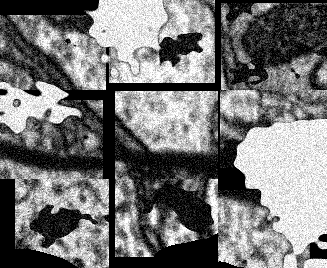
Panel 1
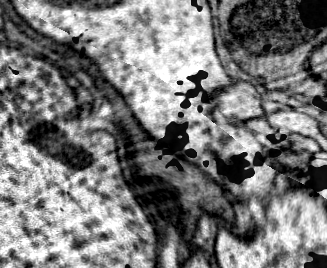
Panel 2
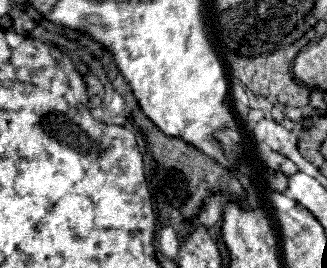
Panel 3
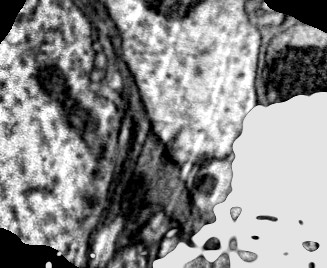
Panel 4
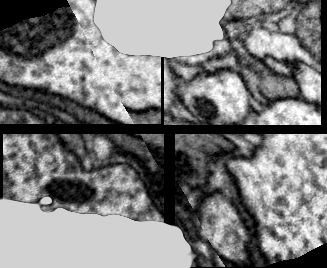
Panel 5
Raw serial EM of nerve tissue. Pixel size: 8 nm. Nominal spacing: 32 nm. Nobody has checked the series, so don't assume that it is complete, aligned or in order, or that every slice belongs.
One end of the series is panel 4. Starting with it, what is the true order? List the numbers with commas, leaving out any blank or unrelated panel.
4, 2, 3, 1, 5

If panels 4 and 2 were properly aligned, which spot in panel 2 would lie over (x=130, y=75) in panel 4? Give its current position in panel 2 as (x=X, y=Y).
(x=119, y=96)

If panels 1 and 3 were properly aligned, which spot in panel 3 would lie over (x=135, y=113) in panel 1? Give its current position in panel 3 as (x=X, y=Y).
(x=148, y=83)

